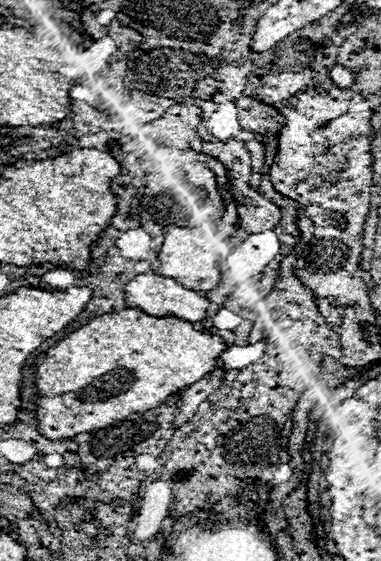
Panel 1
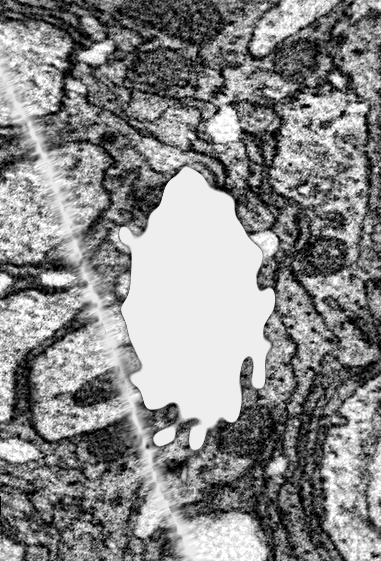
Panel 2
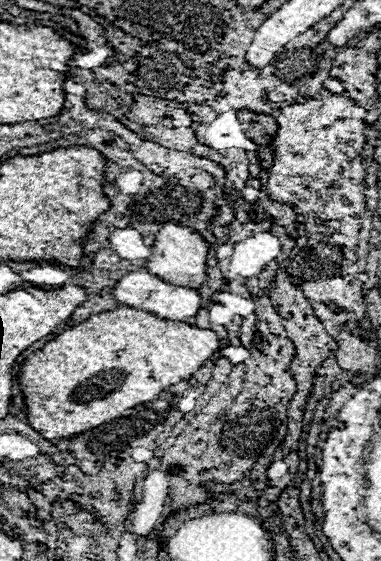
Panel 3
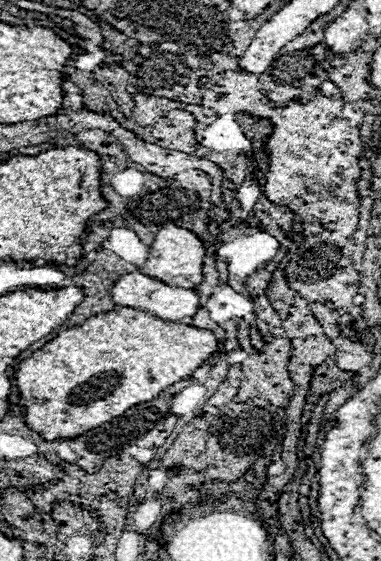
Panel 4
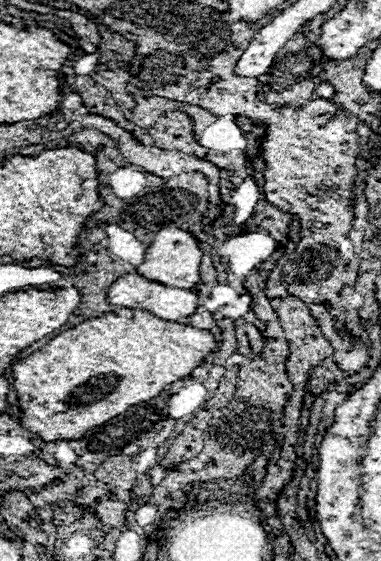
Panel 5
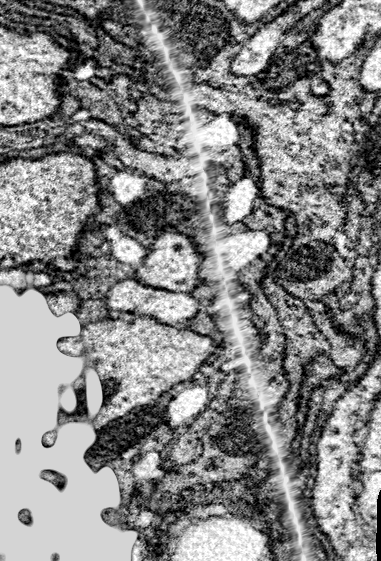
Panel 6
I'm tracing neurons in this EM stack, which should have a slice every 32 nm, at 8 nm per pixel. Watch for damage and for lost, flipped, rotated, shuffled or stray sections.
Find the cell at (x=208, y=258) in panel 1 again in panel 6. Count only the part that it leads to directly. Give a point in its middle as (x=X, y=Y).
(x=173, y=264)

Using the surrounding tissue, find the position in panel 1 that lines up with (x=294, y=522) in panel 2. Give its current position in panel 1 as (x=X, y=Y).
(x=299, y=530)

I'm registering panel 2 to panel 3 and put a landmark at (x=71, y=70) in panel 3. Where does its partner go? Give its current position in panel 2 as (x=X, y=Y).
(x=69, y=66)

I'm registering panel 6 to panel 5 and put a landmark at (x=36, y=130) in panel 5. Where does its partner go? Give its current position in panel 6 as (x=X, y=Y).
(x=37, y=134)

